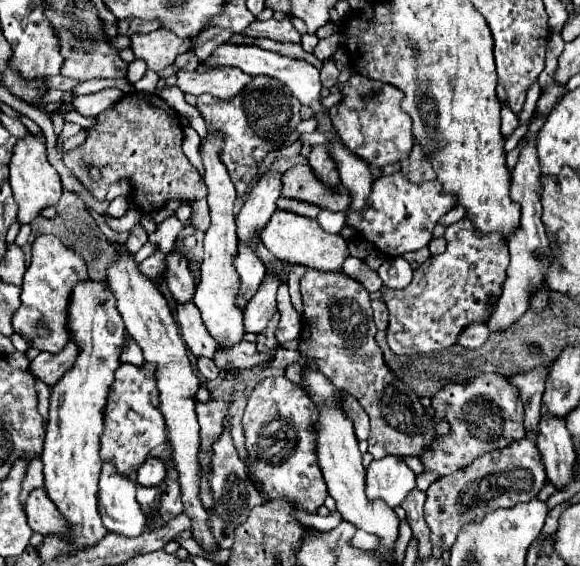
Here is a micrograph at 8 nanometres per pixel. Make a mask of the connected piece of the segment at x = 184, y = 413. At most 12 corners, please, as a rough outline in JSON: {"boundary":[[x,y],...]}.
{"boundary":[[117,248],[107,284],[127,332],[157,364],[185,514],[217,550],[199,500],[199,380],[157,286]]}

